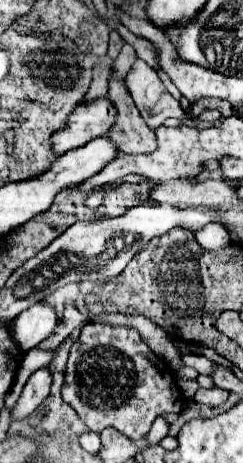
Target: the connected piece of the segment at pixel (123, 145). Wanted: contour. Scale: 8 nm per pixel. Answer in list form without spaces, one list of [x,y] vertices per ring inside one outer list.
[[[121,78],[109,80],[109,98],[117,108],[117,120],[105,136],[117,146],[117,156],[153,152],[157,148],[155,130],[151,130],[139,116]]]

